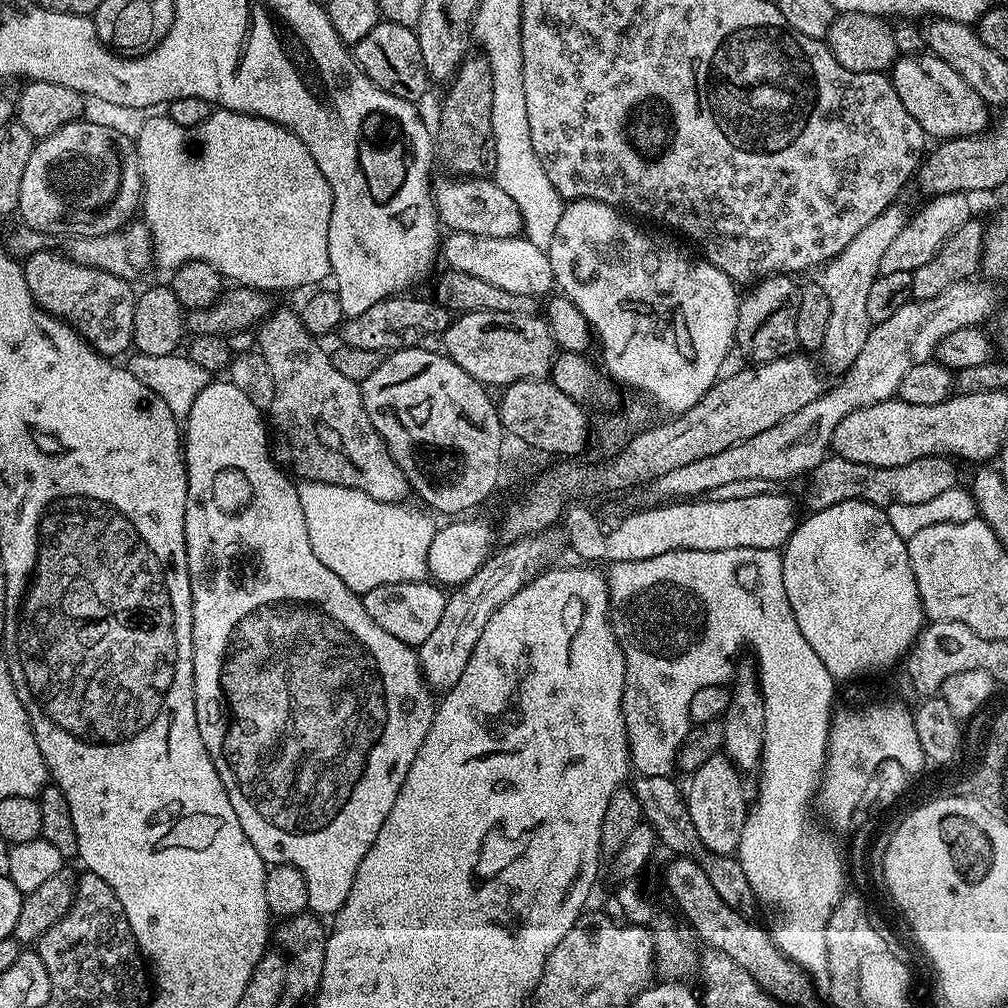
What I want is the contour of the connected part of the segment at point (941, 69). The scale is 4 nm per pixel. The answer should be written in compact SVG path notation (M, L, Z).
M931 54L901 55L890 69L890 79L898 98L902 98L902 106L918 118L929 137L974 136L989 127L989 105L945 60Z

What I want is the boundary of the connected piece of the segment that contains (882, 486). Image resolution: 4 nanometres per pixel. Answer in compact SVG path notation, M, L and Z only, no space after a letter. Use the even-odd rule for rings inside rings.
M832 454L813 468L807 477L808 489L804 492L804 504L812 512L821 512L838 502L861 500L875 508L887 510L890 506L914 506L918 502L930 502L938 494L957 487L956 468L949 457L923 456L914 458L902 466L866 466L866 462L850 462Z

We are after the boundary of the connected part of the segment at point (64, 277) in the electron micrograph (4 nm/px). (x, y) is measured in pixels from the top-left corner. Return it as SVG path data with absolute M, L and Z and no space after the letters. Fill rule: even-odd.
M49 250L32 253L23 261L22 267L26 286L36 300L36 304L52 316L57 316L68 324L89 344L94 351L109 358L120 358L124 351L132 348L132 335L134 334L134 306L138 295L137 289L129 281L118 278L114 274L106 274L106 270L98 270L74 262L67 255L55 256Z

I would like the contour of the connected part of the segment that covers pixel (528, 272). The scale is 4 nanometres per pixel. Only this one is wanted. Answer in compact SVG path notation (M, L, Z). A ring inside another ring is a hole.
M452 232L443 237L442 260L448 263L447 267L451 271L472 274L474 278L482 278L482 282L490 282L501 290L510 290L510 294L530 294L540 298L551 293L554 288L547 251L534 246L523 235L482 238L478 234Z

